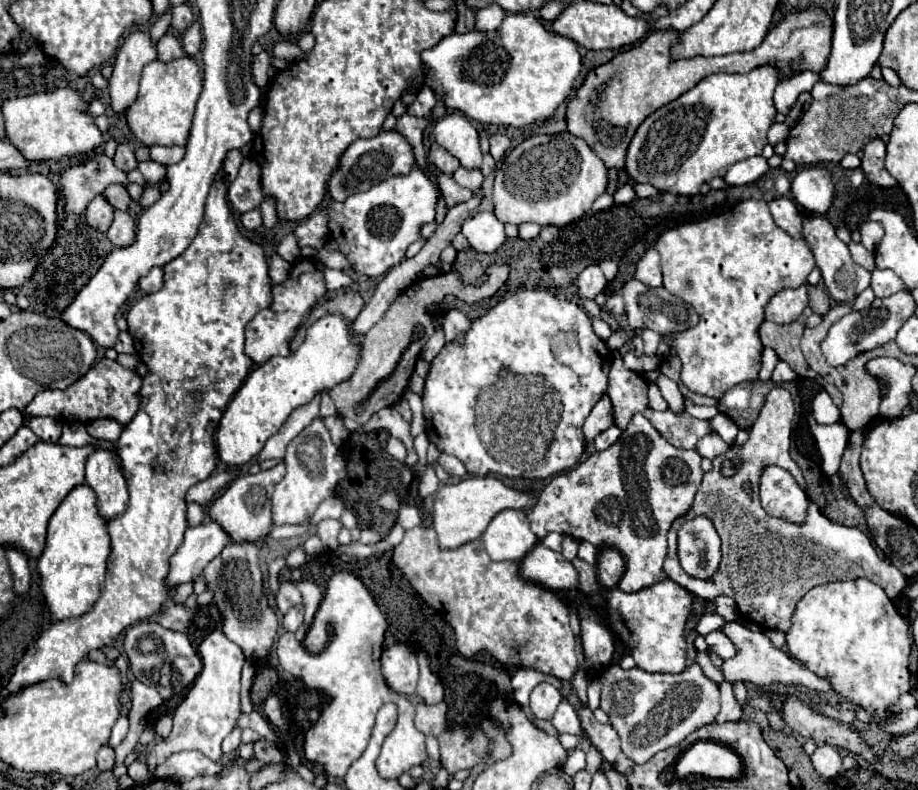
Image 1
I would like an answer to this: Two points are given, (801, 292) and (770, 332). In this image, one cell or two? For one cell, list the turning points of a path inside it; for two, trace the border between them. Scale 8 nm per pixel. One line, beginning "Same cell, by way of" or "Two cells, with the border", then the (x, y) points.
Two cells, with the border (765, 320), (774, 321), (775, 323), (780, 324), (792, 323), (795, 319), (799, 318), (799, 315), (801, 315), (801, 313), (808, 306)

